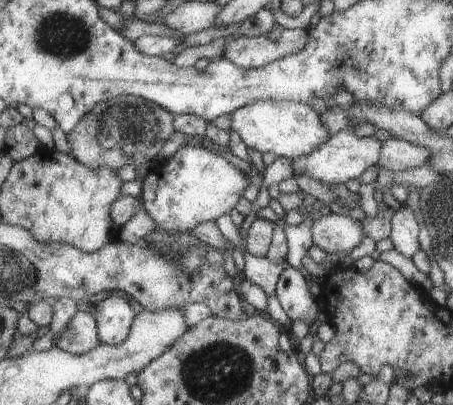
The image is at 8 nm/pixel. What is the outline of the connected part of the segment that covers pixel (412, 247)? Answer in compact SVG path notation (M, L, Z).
M403 204L399 211L393 214L391 225L390 238L395 245L395 249L405 257L413 257L420 247L417 238L419 237L420 227L415 215L413 215L413 211Z

